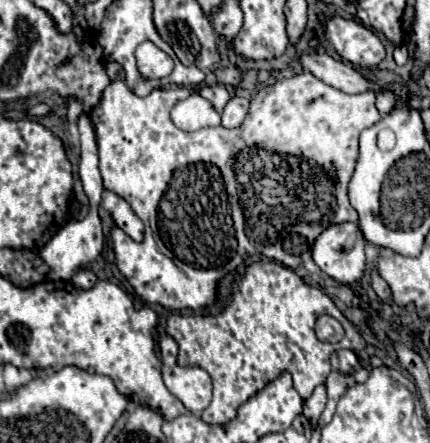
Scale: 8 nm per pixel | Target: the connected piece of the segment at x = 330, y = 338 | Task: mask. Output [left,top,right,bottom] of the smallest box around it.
[316,316,344,344]

